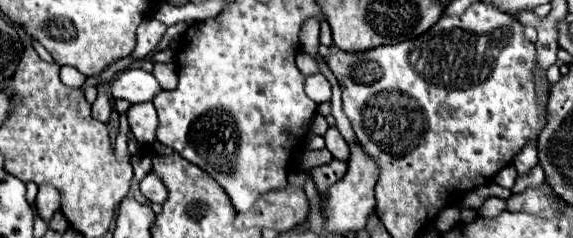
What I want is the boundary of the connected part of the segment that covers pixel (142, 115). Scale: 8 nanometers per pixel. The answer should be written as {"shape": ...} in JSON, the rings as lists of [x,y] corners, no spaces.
{"shape":[[[143,102],[143,104],[133,104],[127,112],[129,116],[129,124],[131,124],[131,132],[137,138],[139,144],[153,144],[159,120],[157,120],[157,112],[153,108],[153,102]]]}

